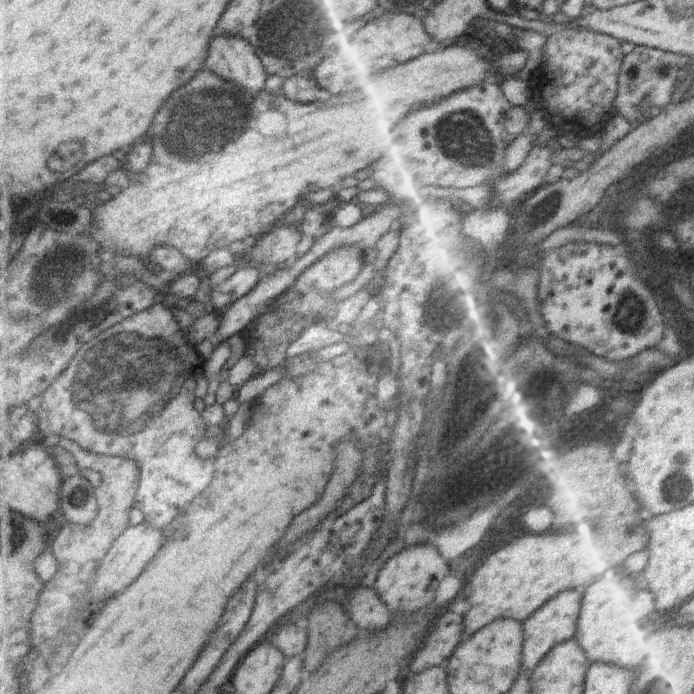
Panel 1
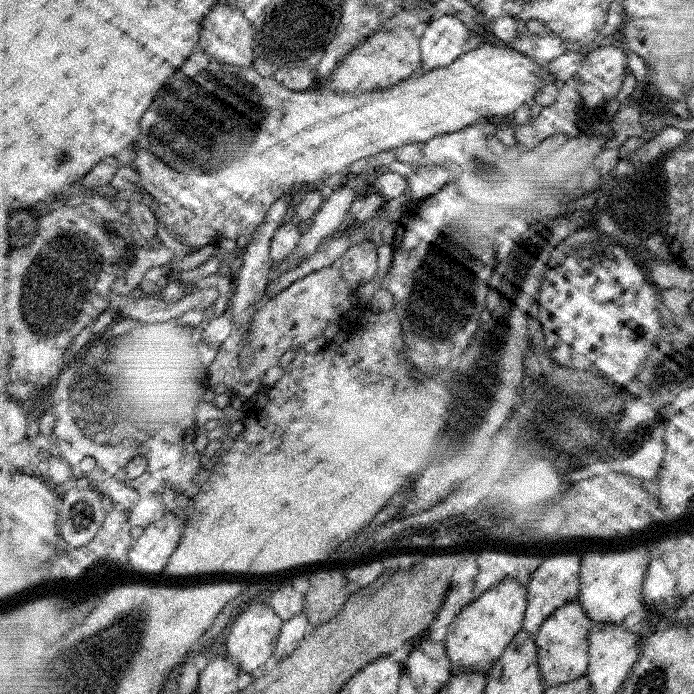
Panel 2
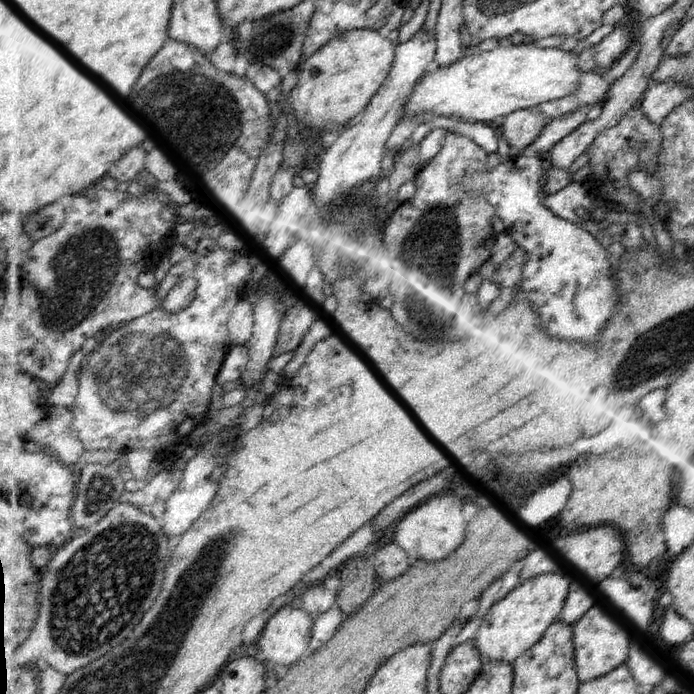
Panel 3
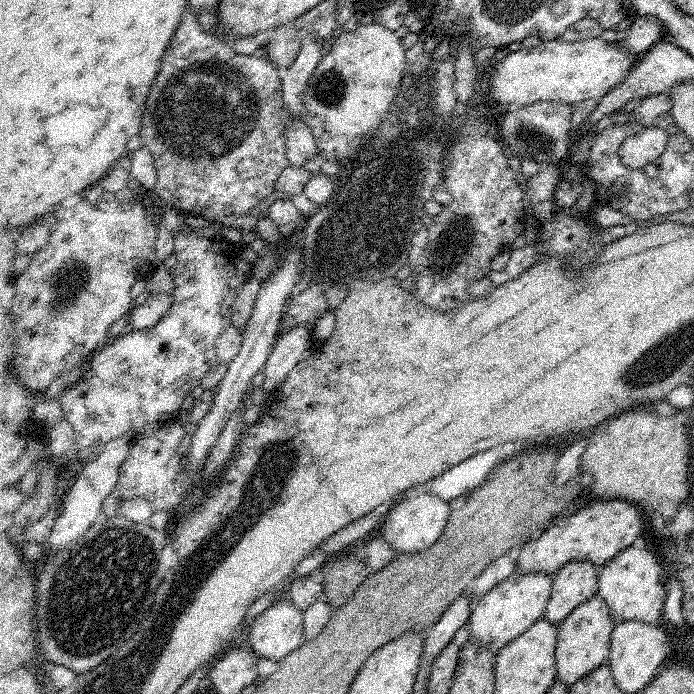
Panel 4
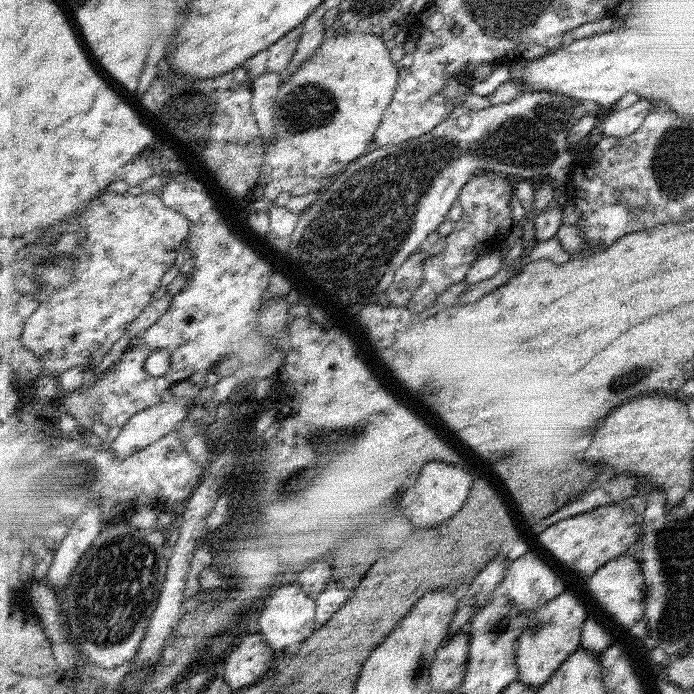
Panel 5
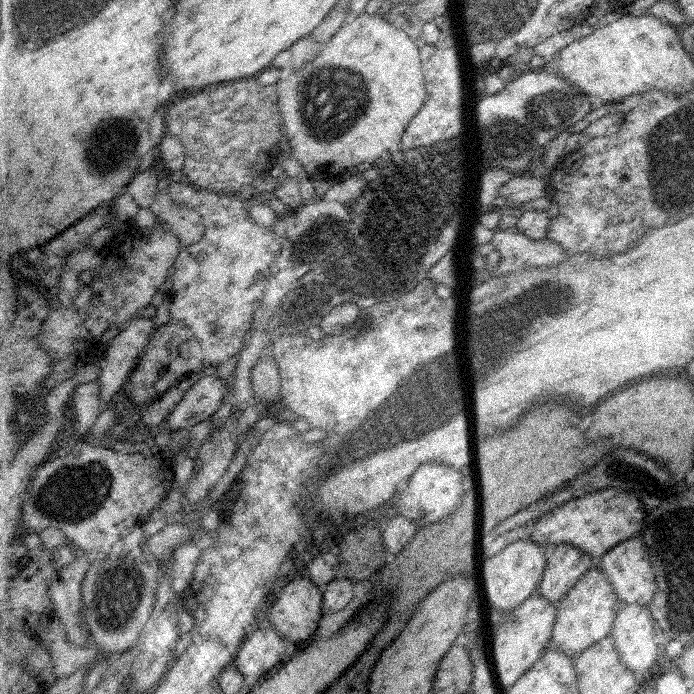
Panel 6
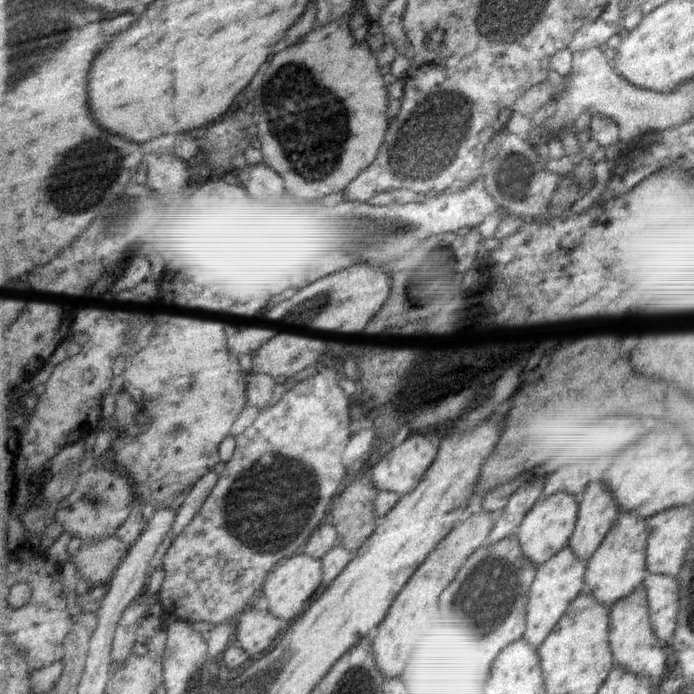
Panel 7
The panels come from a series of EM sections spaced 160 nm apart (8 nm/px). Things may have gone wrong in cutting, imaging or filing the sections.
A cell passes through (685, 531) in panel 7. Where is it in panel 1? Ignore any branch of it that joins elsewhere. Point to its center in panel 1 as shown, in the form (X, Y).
(612, 626)

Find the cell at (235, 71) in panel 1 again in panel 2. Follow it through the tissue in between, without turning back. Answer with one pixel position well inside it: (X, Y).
(229, 36)

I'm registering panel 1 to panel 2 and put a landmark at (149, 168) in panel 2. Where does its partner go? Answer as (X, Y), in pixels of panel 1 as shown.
(152, 170)

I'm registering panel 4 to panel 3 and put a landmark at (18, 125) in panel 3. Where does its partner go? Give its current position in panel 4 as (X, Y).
(0, 130)

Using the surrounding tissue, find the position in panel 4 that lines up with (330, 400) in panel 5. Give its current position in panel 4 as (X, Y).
(313, 414)

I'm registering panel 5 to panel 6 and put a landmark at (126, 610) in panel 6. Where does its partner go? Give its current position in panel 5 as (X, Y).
(127, 605)

